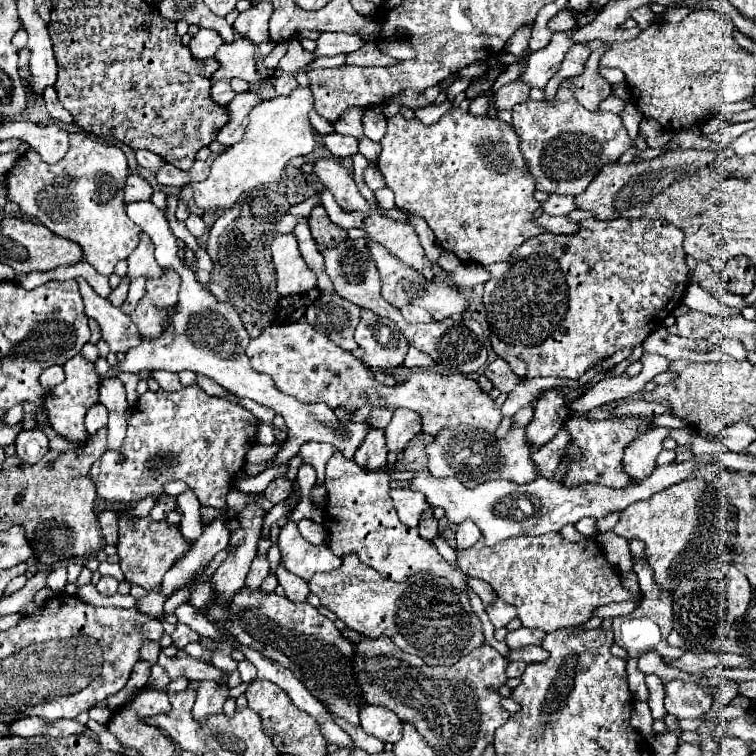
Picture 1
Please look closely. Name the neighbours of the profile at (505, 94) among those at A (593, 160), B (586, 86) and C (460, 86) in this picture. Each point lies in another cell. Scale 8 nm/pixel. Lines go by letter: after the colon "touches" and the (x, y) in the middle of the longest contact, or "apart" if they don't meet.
A: touches (520, 102)
B: apart
C: apart

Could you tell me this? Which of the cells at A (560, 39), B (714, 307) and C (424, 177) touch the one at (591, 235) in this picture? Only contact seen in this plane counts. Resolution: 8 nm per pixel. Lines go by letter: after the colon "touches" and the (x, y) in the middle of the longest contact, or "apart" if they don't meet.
A: apart
B: touches (684, 293)
C: touches (514, 249)

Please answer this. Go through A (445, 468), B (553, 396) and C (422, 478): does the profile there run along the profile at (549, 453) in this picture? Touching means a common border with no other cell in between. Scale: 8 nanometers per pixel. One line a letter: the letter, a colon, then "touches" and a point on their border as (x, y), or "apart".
A: touches (534, 462)
B: touches (549, 440)
C: touches (545, 478)

